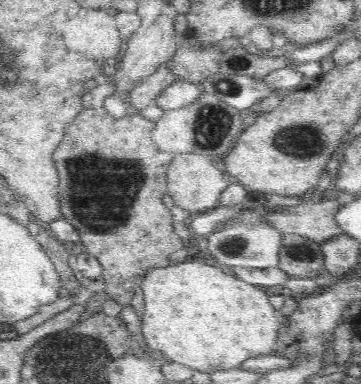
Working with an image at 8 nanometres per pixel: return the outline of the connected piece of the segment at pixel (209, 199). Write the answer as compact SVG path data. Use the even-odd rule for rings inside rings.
M192 152L174 155L166 172L167 194L175 206L197 214L219 208L219 195L232 182L233 178L221 169L220 164Z

